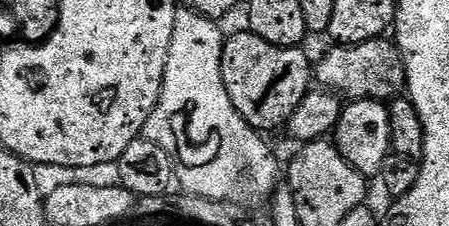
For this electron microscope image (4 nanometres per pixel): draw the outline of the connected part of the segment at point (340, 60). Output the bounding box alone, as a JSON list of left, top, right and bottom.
[316,38,406,102]

